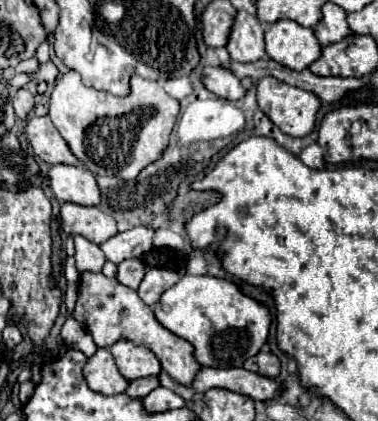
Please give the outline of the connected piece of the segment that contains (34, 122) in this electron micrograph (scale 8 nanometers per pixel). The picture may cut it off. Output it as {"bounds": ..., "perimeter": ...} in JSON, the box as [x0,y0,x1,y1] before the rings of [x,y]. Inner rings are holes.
{"bounds":[25,115,83,167],"perimeter":[[[47,115],[29,117],[25,133],[27,133],[27,139],[29,139],[35,155],[39,155],[45,163],[49,163],[49,165],[65,163],[65,165],[83,167],[83,163],[79,163],[79,159],[75,159],[75,155],[67,147],[67,141],[59,135],[59,131],[55,129],[55,125],[51,123],[51,119]]]}

